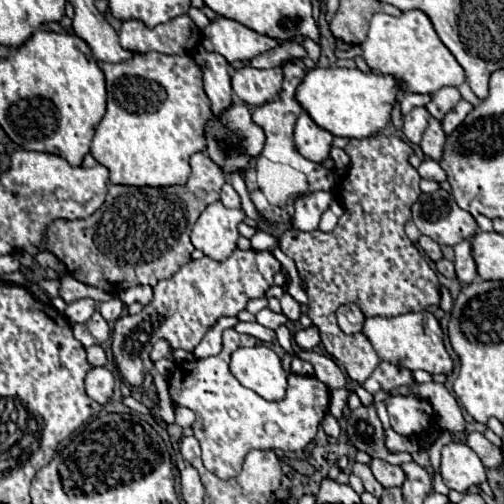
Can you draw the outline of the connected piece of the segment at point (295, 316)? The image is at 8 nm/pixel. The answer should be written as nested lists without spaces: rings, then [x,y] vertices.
[[[283,293],[283,297],[281,297],[281,307],[283,307],[285,317],[289,317],[291,321],[299,321],[301,305],[299,305],[299,303],[289,295],[289,293]]]

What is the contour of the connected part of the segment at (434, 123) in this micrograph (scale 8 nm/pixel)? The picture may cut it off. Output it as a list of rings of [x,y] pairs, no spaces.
[[[431,117],[431,119],[429,119],[429,127],[425,129],[423,139],[421,139],[419,145],[421,145],[421,149],[423,149],[423,153],[425,153],[427,157],[439,161],[441,155],[443,155],[445,139],[447,139],[447,135],[445,135],[443,129],[441,129],[441,121],[437,121],[435,117]]]

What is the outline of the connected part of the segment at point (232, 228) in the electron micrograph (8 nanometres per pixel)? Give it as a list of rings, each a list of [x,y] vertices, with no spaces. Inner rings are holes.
[[[221,201],[211,203],[191,231],[191,243],[207,257],[225,261],[237,247],[237,225],[245,219],[241,209],[227,209]]]

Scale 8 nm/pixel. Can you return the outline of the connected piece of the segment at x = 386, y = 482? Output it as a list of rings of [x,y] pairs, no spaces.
[[[373,459],[371,461],[371,471],[373,471],[375,479],[385,489],[389,489],[389,487],[401,487],[403,485],[405,475],[403,475],[403,469],[397,467],[397,465],[389,465],[389,463],[381,461],[381,459]]]

